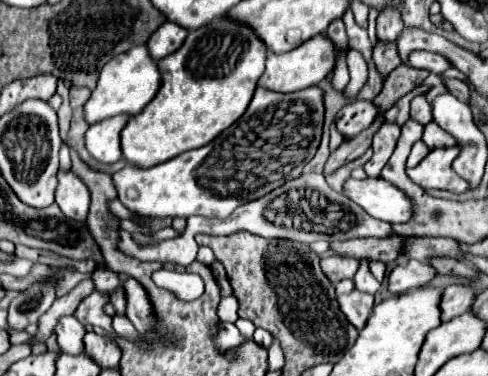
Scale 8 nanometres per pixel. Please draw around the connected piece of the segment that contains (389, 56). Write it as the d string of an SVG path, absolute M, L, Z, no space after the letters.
M378 40L378 44L374 46L374 62L378 66L378 72L382 76L388 76L388 72L392 72L392 68L396 68L396 64L402 62L396 52L396 44Z

